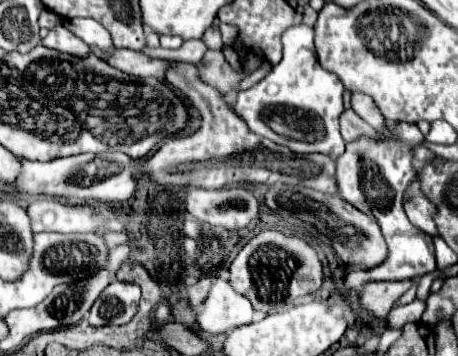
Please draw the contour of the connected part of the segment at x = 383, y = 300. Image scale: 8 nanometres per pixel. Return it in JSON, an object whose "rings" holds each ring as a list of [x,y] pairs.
{"rings":[[[372,281],[360,291],[360,309],[374,319],[384,319],[396,301],[412,287],[412,281]]]}

